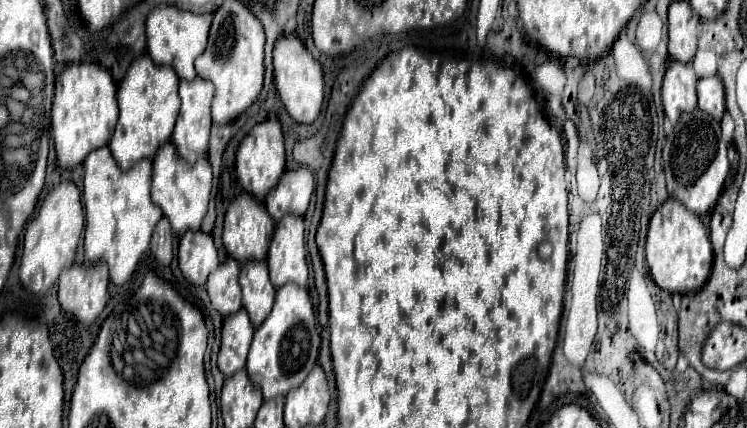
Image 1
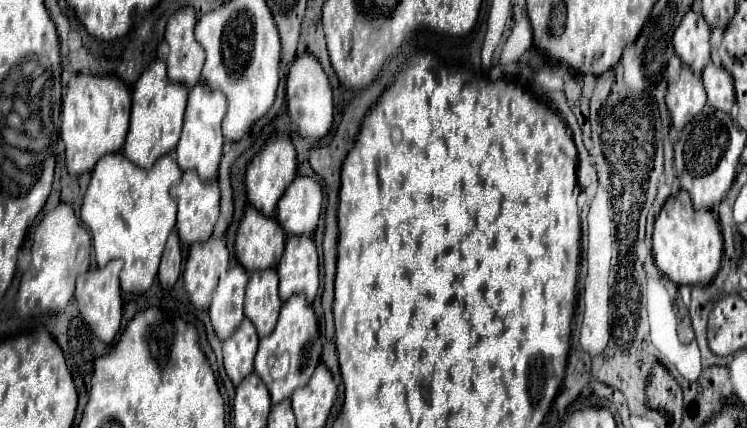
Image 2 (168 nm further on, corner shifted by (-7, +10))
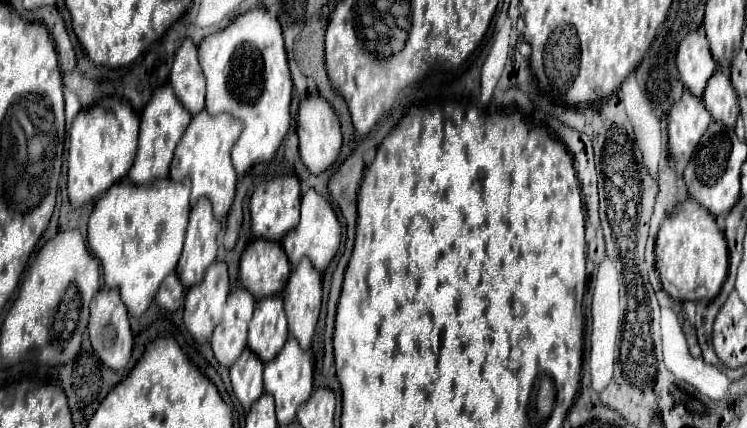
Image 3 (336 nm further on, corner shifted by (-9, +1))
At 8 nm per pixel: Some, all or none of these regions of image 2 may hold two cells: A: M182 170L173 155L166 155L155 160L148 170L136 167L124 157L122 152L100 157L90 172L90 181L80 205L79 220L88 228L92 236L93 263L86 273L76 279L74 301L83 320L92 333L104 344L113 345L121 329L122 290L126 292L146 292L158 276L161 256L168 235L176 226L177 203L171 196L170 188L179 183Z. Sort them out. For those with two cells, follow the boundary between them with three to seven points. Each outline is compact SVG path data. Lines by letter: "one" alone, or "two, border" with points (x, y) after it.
A: two, border (94, 265), (102, 267), (109, 260), (117, 259), (121, 263), (118, 276), (122, 289)

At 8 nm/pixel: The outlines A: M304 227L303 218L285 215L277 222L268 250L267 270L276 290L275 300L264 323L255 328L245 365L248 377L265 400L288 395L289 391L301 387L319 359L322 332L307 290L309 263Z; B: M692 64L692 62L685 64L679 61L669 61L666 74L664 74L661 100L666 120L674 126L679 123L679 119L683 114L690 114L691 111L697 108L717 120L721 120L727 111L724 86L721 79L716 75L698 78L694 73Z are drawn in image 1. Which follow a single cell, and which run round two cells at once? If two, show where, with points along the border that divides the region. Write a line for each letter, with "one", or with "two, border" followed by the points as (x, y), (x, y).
A: two, border (306, 288), (286, 282), (276, 290)
B: two, border (699, 78), (696, 82), (697, 107)

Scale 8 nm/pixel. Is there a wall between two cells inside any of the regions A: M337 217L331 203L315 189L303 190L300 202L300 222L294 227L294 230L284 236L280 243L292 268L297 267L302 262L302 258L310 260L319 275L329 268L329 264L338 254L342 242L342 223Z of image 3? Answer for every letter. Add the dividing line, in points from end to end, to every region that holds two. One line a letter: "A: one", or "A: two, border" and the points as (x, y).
A: one

